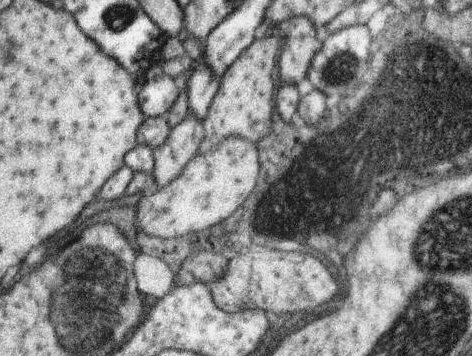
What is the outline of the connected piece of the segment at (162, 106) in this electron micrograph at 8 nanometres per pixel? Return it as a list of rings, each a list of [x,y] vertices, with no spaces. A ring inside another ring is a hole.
[[[166,73],[162,76],[146,80],[138,91],[139,108],[146,118],[165,117],[180,90],[174,84],[174,78]]]

